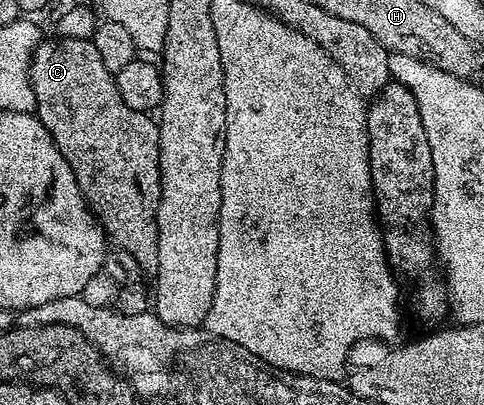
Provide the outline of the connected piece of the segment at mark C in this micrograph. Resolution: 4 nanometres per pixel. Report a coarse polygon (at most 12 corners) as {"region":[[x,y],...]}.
{"region":[[92,39],[37,44],[36,117],[112,246],[159,261],[158,120]]}

